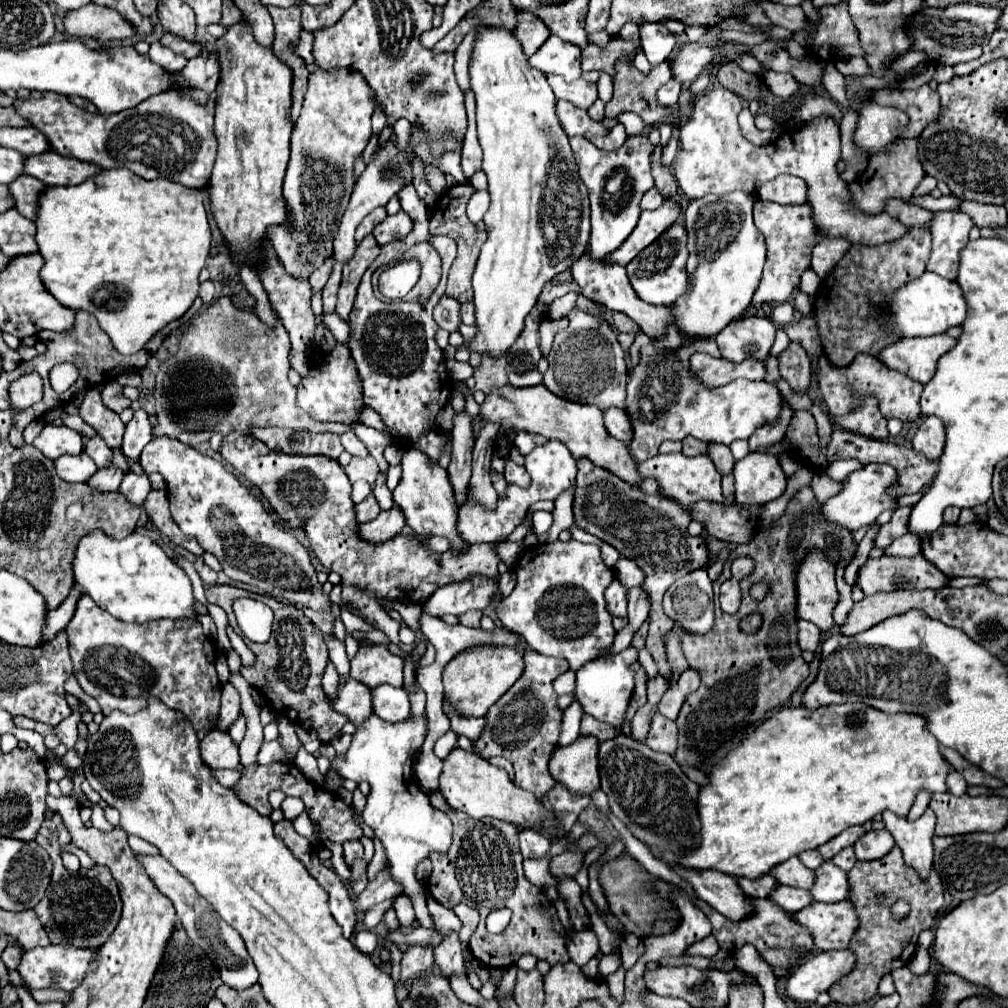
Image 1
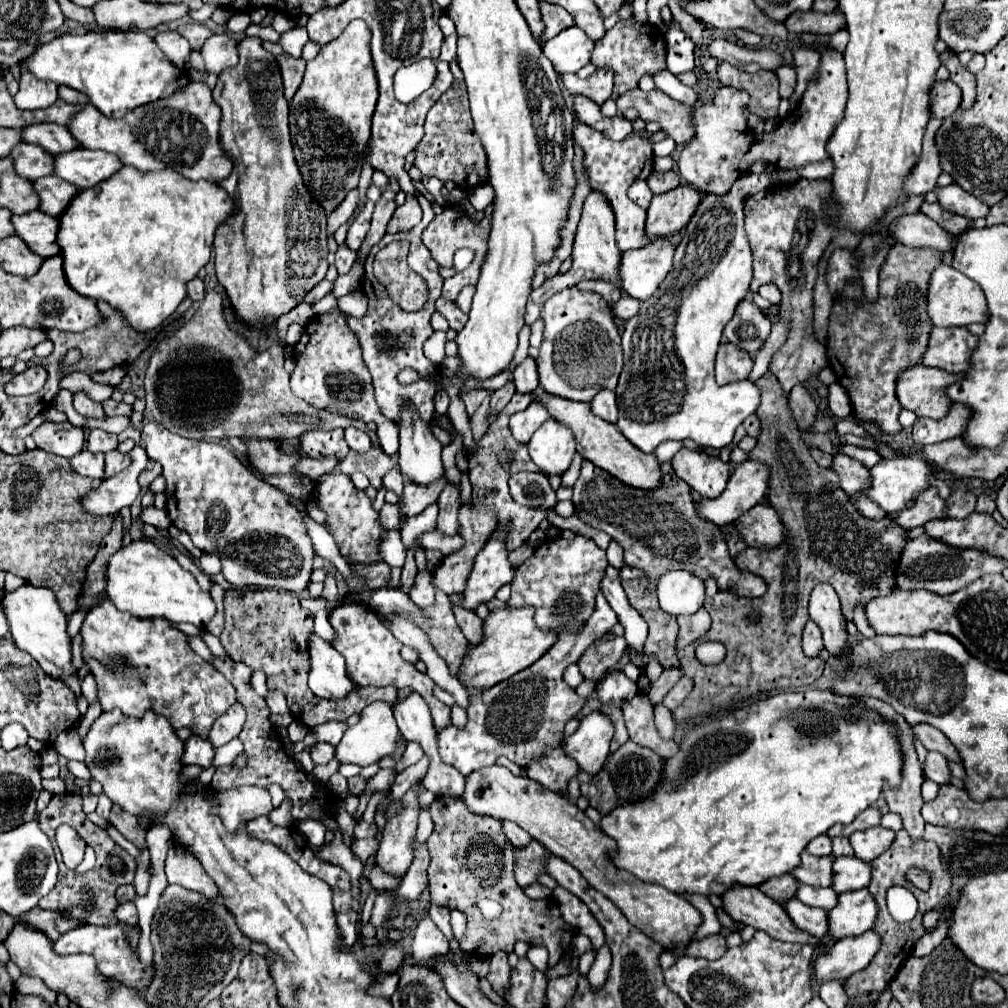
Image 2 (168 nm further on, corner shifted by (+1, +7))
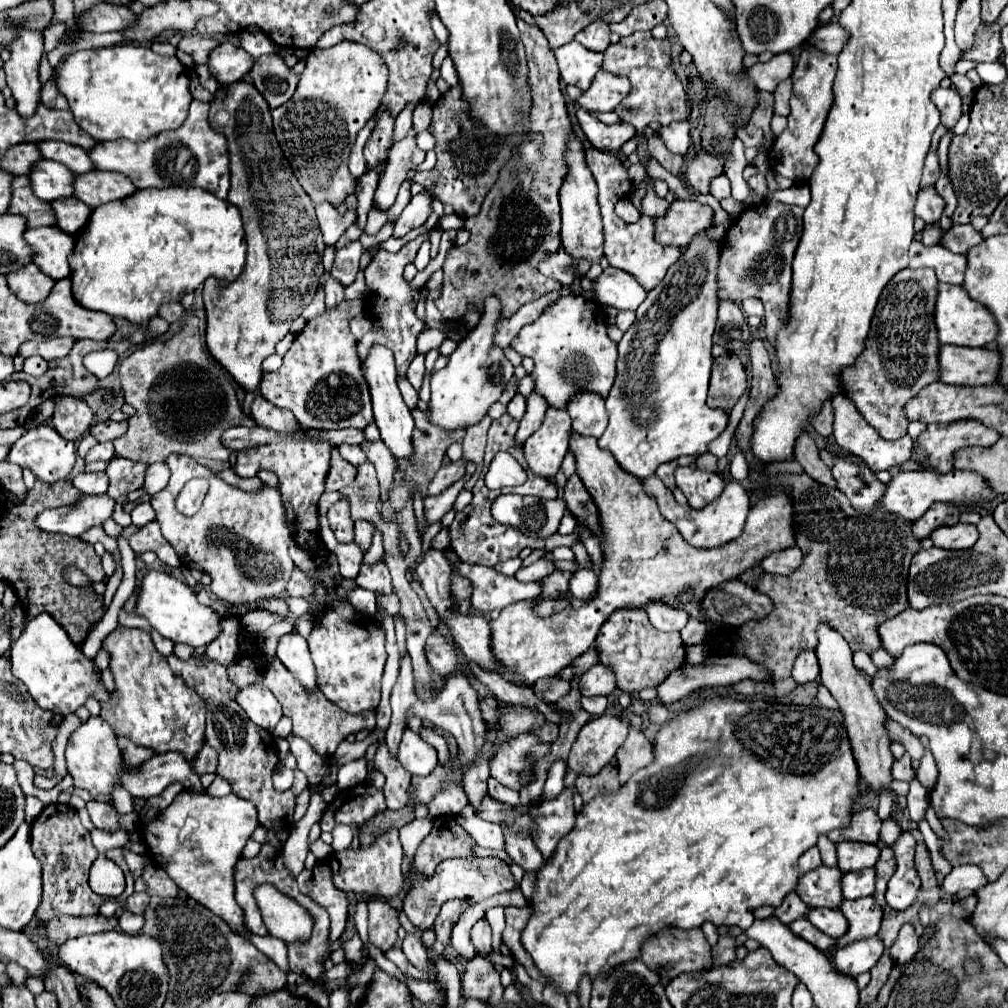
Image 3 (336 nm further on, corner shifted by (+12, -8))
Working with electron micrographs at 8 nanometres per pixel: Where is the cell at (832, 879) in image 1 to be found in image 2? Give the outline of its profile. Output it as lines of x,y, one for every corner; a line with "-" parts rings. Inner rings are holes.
838,856
834,858
834,892
848,892
848,890
860,890
870,884
870,864
858,860
856,856

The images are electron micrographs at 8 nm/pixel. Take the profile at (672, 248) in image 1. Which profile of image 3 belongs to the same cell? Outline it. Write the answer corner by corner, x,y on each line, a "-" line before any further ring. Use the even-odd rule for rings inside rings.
607,267
593,285
593,295
601,305
615,307
619,311
635,311
647,297
647,291
633,279
633,275

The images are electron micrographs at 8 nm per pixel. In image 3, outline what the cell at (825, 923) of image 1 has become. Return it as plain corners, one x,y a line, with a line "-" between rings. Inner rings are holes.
873,897
843,901
841,911
849,921
849,929
841,939
837,939
837,947
845,947
851,941
859,941
859,939
877,935
877,931
881,927
883,911
879,909
879,905
875,903

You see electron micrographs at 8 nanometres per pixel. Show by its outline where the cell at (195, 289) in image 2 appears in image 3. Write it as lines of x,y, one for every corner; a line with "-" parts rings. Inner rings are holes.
171,301
171,303
163,303
163,305
159,307
157,315
163,317
167,323
175,323
175,321
181,319
181,315
183,315
183,307
181,307
181,303
175,303
175,301

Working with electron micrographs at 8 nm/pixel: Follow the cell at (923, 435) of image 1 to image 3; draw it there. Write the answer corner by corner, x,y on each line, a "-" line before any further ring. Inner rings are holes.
959,419
955,423
931,423
929,429
917,439
929,453
929,465
947,473
953,469
953,457
965,447
991,447
999,441
999,433
975,419

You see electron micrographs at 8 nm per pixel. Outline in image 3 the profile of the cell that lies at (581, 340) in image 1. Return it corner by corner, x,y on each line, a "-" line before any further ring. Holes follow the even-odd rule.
581,295
561,297
553,307
543,311
535,323
523,327
511,347
519,355
535,361
531,373
535,379
535,391
553,407
565,409
575,391
595,391
607,397
615,381
617,343
607,335
605,321
601,321
601,307

